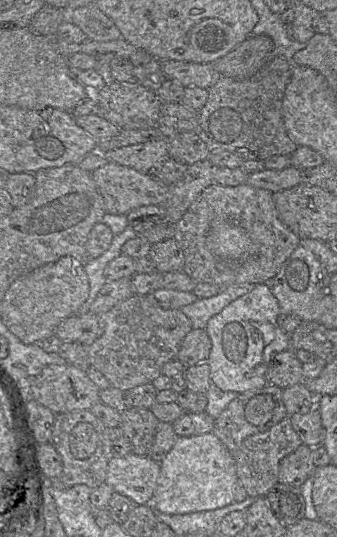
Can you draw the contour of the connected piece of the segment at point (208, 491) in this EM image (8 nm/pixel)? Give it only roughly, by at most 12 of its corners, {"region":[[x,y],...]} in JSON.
{"region":[[213,433],[178,437],[151,504],[166,514],[233,502],[234,456]]}

